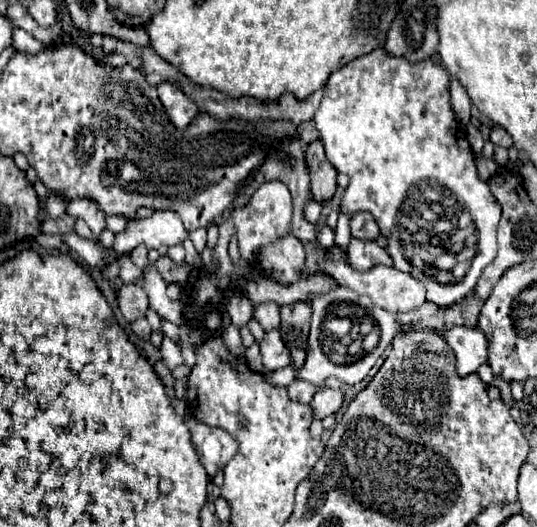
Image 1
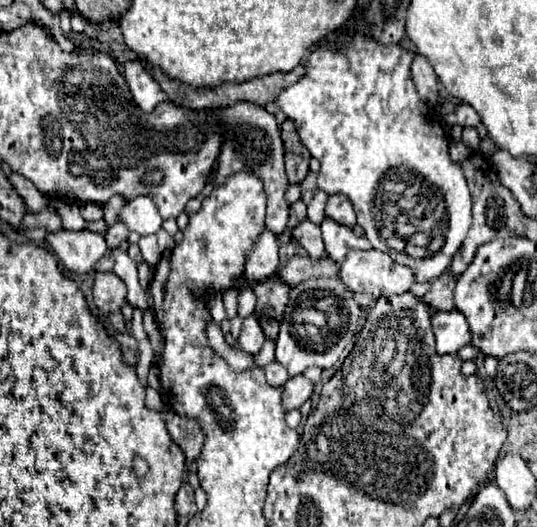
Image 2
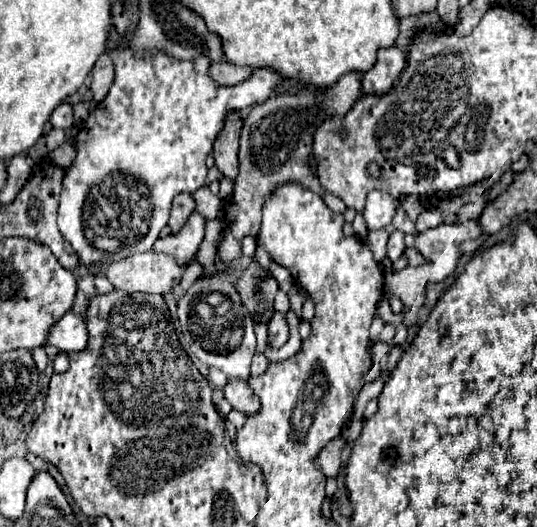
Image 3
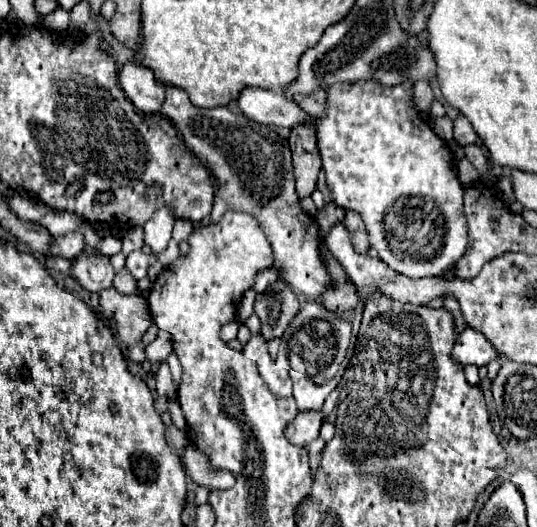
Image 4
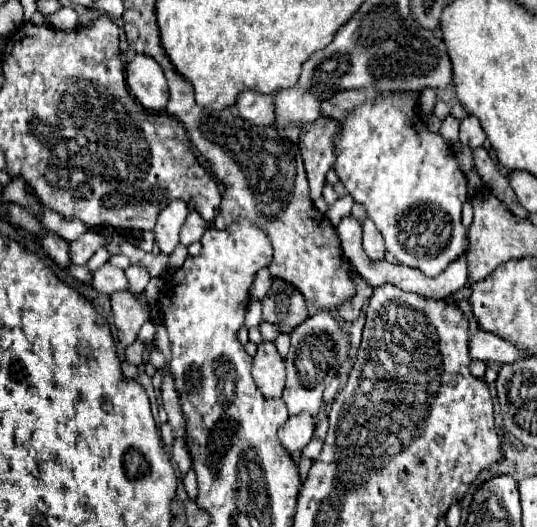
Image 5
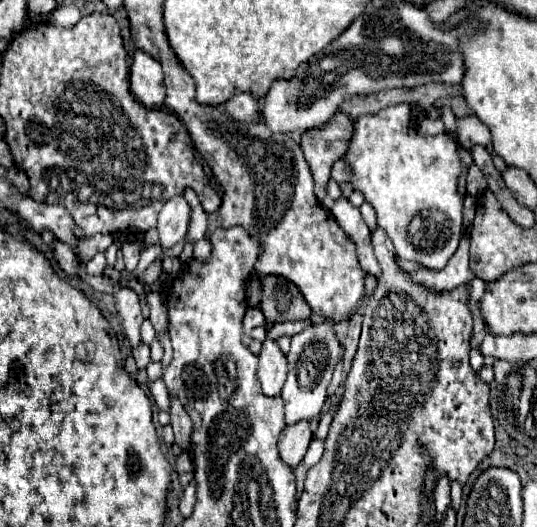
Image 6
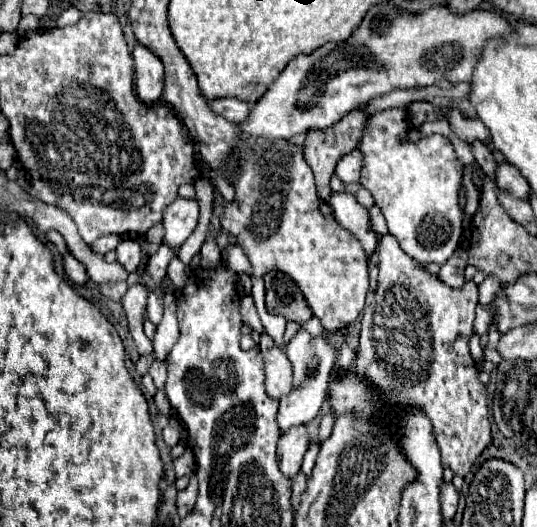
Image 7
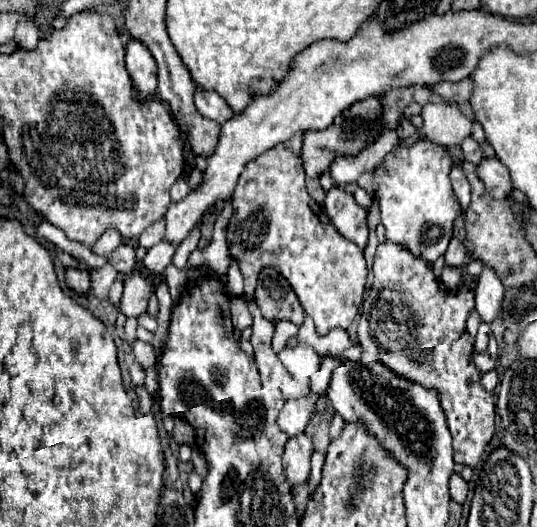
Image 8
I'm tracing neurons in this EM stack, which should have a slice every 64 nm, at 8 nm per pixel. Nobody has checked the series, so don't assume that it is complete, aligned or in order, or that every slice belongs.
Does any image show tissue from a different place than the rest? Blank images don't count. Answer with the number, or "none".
none

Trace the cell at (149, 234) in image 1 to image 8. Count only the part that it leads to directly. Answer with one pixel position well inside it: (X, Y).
(327, 77)

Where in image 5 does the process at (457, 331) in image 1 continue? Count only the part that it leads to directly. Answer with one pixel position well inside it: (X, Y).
(483, 347)

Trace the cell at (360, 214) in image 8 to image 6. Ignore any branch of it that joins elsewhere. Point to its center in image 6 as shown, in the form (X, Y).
(348, 216)

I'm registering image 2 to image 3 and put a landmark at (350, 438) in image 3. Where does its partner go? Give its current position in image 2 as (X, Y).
(172, 431)

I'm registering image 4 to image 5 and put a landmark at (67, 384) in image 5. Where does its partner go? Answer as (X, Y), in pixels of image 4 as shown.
(74, 386)

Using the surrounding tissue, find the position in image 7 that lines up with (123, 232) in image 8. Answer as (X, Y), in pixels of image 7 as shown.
(131, 230)

